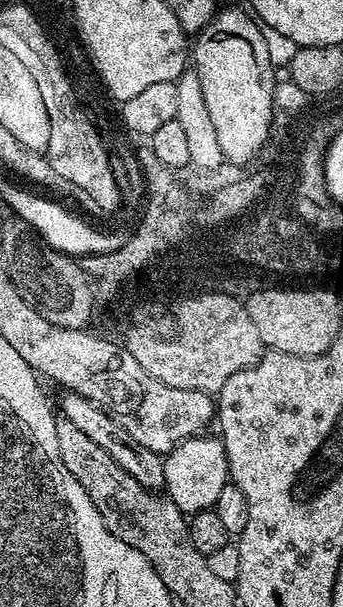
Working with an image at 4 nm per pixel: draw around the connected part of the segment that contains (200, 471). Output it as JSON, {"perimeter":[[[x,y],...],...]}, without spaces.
{"perimeter":[[[210,435],[189,436],[172,451],[165,453],[164,492],[183,514],[211,511],[216,498],[220,498],[220,490],[224,490],[230,480],[230,467],[222,441],[217,435]]]}

